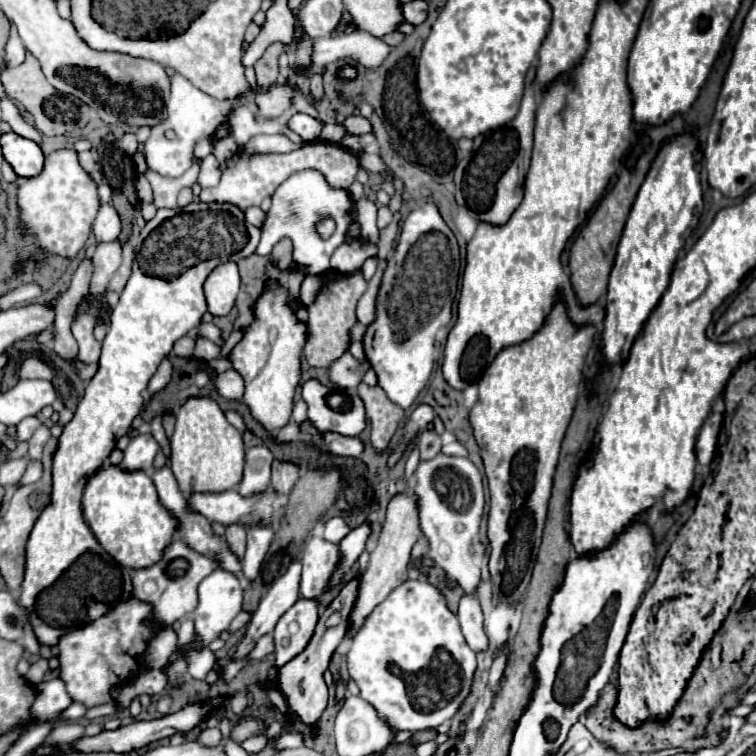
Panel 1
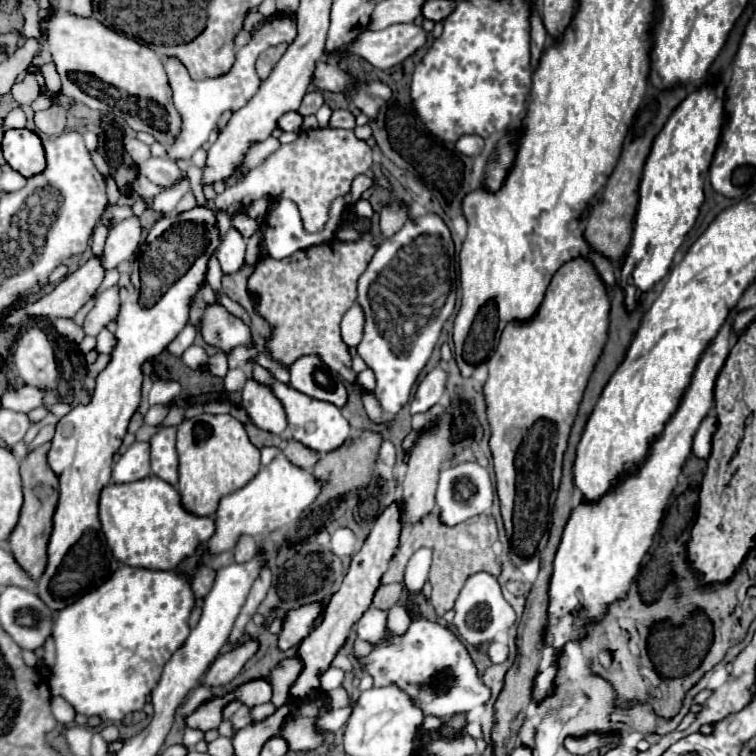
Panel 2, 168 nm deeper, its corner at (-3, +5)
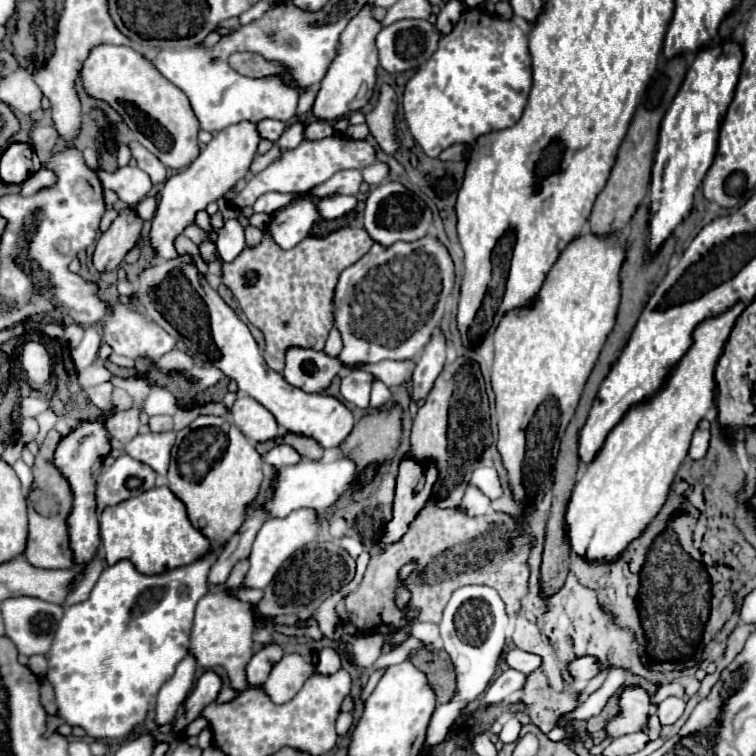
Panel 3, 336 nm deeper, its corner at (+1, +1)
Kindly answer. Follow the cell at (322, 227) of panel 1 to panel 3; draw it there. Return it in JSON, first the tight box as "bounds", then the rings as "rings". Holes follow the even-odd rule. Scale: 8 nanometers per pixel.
{"bounds":[232,137,376,207],"rings":[[[326,137],[320,141],[302,141],[296,149],[292,151],[284,151],[282,159],[274,161],[270,167],[266,167],[264,171],[256,173],[246,187],[242,189],[242,193],[232,201],[232,205],[236,207],[246,207],[246,205],[254,205],[256,199],[268,191],[276,191],[276,193],[294,193],[294,191],[308,191],[314,185],[324,183],[326,179],[330,179],[336,171],[342,169],[358,169],[362,171],[366,165],[376,161],[376,151],[368,141],[356,141],[350,137]]]}

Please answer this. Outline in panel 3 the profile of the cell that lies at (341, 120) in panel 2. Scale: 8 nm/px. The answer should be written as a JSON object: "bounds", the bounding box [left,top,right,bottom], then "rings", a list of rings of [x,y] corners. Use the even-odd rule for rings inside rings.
{"bounds":[304,121,334,141],"rings":[[[312,121],[304,127],[304,139],[310,139],[310,141],[324,139],[324,137],[330,137],[330,135],[334,135],[334,129],[326,121]]]}

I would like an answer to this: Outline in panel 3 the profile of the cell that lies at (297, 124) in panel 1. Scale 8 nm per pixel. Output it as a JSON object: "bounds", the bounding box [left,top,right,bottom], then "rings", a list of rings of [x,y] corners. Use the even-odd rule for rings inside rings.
{"bounds":[256,119,286,141],"rings":[[[264,119],[256,127],[258,127],[258,135],[262,139],[270,139],[270,141],[278,141],[282,131],[286,129],[286,125],[282,121],[274,121],[274,119]]]}

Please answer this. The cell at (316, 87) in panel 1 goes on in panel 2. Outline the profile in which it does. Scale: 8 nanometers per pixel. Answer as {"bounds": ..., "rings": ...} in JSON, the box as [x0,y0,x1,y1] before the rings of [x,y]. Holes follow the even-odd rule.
{"bounds":[298,89,324,117],"rings":[[[316,89],[316,91],[310,91],[310,93],[304,95],[298,113],[306,117],[306,115],[310,115],[310,113],[316,113],[322,105],[324,105],[324,97],[322,97],[322,93]]]}

